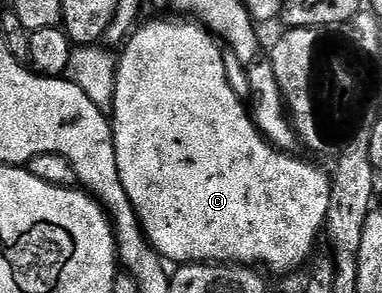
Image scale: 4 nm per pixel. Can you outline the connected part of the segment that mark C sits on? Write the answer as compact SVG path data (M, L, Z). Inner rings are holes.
M189 16L165 17L169 18L157 18L154 22L142 21L135 32L129 35L120 51L122 54L119 54L117 83L111 100L113 101L111 125L115 140L115 156L119 164L118 175L123 180L123 186L127 188L127 194L135 212L141 217L145 237L162 258L173 264L195 262L260 264L266 271L274 270L277 274L289 274L292 270L299 269L301 265L304 267L307 260L314 257L313 249L317 246L317 237L319 239L322 237L325 228L330 175L326 171L324 174L319 167L312 166L301 158L293 158L297 156L292 153L278 150L272 142L266 142L260 130L257 129L257 123L253 121L252 113L247 109L246 103L245 106L241 103L241 98L237 95L232 80L229 79L229 70L225 67L225 54L221 51L222 43L207 27Z

